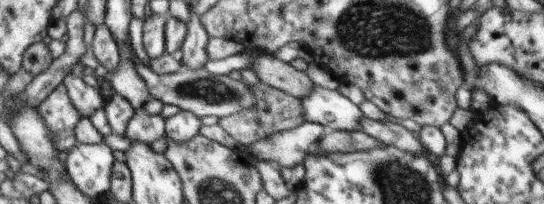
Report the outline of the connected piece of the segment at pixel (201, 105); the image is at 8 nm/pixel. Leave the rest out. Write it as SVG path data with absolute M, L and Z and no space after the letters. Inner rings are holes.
M132 55L132 61L138 71L136 75L144 79L151 98L160 100L164 104L176 106L180 110L194 113L198 118L204 116L227 117L239 113L242 109L250 109L256 103L254 95L248 89L249 85L243 80L234 81L228 75L212 75L204 68L194 70L183 68L177 73L159 75L151 71L136 55Z

